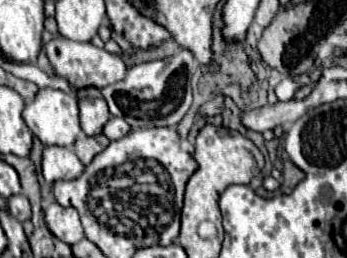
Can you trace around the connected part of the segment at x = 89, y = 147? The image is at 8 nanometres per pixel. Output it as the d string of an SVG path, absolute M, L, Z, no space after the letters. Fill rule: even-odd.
M81 135L81 137L75 141L73 149L75 149L75 155L81 159L81 163L83 163L83 165L89 165L89 161L91 161L97 153L101 153L101 151L105 149L105 145L103 145L97 137Z

